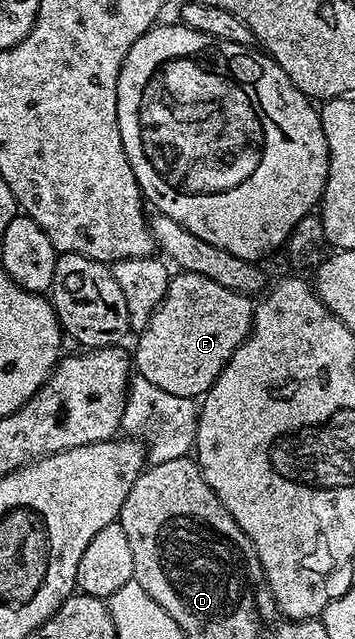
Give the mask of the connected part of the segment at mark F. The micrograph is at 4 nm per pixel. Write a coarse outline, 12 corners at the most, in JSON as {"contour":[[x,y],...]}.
{"contour":[[175,272],[137,334],[137,376],[201,398],[255,302]]}

